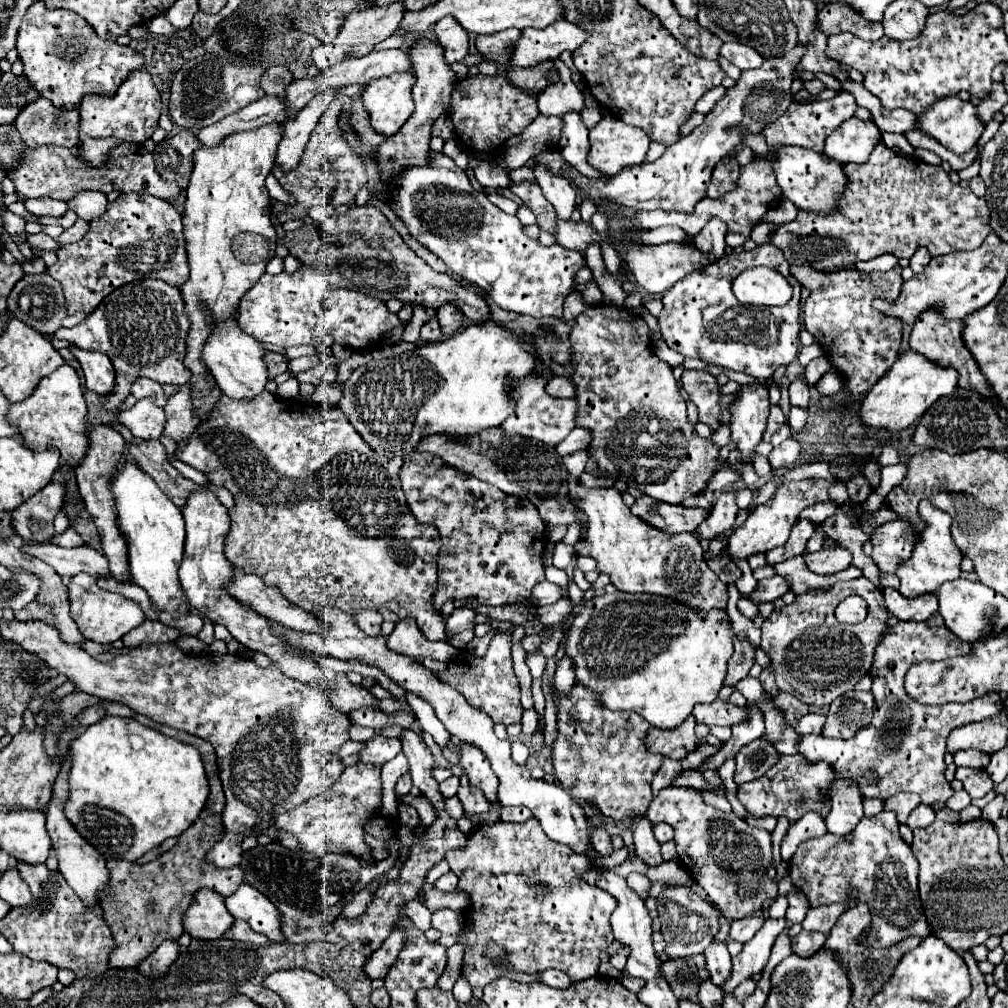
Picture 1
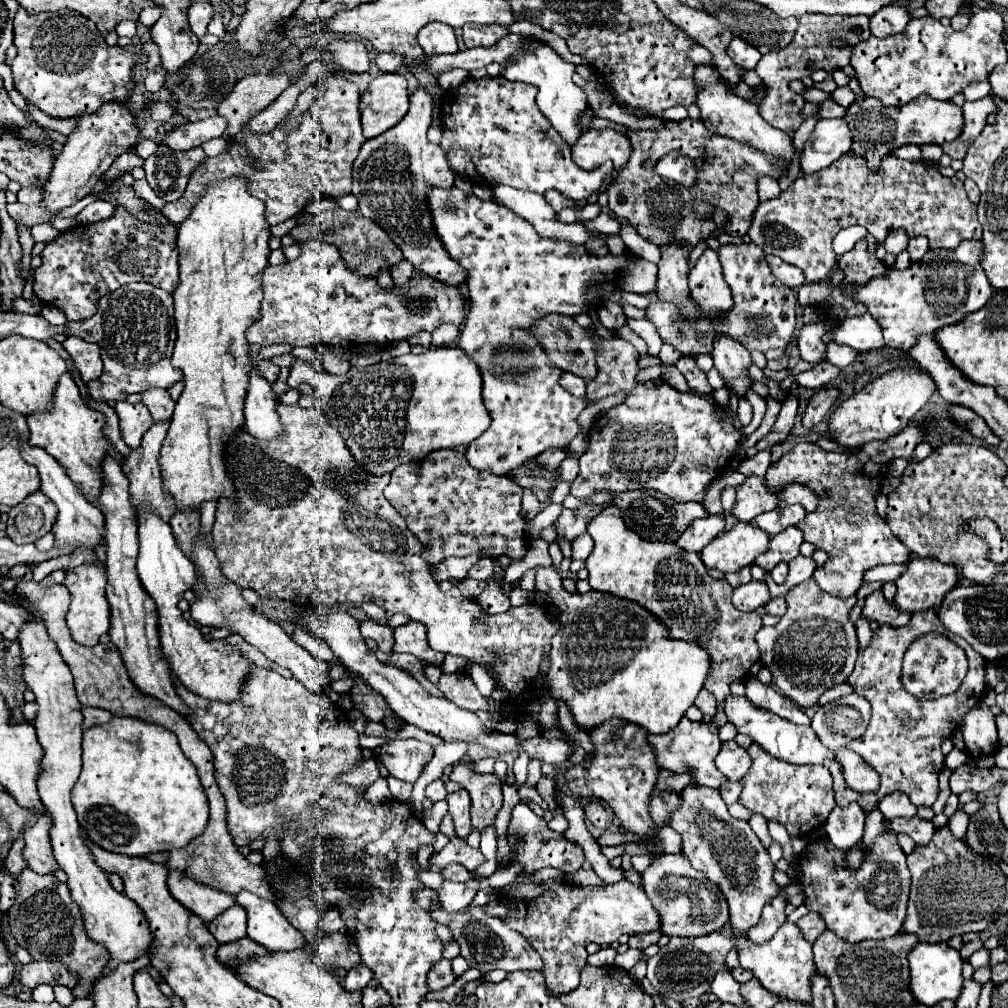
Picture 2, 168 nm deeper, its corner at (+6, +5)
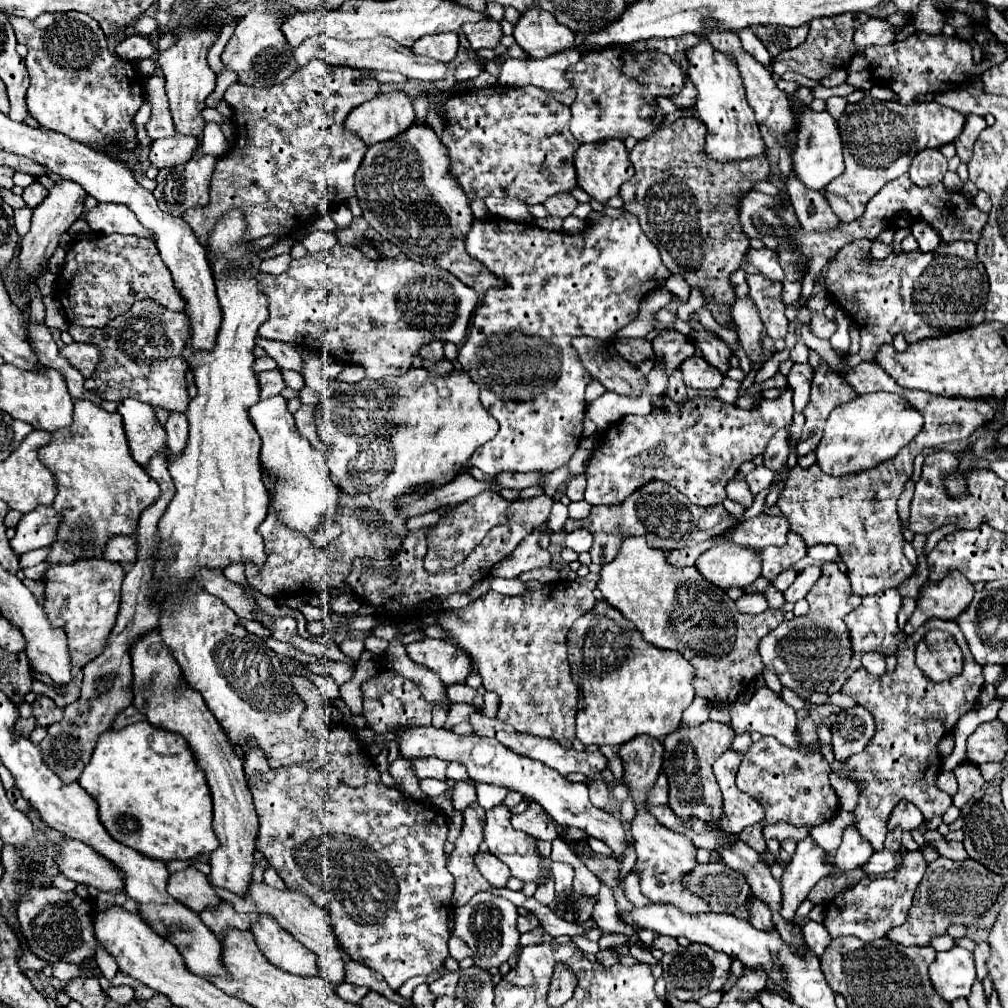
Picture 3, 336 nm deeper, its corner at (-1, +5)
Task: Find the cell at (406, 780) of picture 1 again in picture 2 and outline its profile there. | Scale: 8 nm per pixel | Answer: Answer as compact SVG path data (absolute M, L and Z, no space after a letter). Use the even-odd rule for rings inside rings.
M394 739L372 751L394 779L406 783L414 783L420 777L422 767L434 755L434 747L418 739Z

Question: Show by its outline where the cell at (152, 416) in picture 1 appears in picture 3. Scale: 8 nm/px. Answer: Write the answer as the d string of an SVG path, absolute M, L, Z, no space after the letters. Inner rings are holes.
M123 399L117 405L117 413L123 417L129 449L139 465L145 467L159 451L167 451L165 429L157 421L151 405L137 399Z

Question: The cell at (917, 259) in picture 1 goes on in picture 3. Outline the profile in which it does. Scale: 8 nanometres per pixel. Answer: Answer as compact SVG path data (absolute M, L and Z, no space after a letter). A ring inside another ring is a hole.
M915 221L915 223L911 225L911 229L913 229L913 237L917 239L921 251L933 251L933 249L937 249L937 245L941 243L939 233L937 233L935 227L931 227L929 223Z

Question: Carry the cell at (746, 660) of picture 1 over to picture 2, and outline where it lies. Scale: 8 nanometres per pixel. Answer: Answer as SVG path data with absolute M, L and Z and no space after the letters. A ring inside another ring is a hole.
M616 505L604 507L588 523L588 535L594 539L594 551L586 559L592 589L640 603L670 629L672 637L700 641L706 647L712 657L712 671L704 687L716 695L718 715L714 725L722 727L726 717L720 703L730 695L728 685L736 679L744 679L750 665L760 659L754 639L762 627L760 615L740 613L732 603L732 587L724 579L710 577L698 553L680 551L676 543L652 543L640 539L640 535L626 527Z

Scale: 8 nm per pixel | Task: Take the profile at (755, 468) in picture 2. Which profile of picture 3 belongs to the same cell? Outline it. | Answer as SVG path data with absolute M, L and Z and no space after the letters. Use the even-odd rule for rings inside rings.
M759 465L759 467L755 467L755 469L747 475L747 485L749 485L751 493L753 493L753 495L757 495L759 491L769 489L769 485L771 485L773 477L775 477L775 475L773 475L765 465Z

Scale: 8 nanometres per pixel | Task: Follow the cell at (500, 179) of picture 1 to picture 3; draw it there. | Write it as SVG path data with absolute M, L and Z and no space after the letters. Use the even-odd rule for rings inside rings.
M487 197L485 205L489 207L489 211L499 217L499 219L507 219L507 221L517 221L517 223L525 223L531 221L529 213L527 213L527 205L519 199L495 199L495 197Z

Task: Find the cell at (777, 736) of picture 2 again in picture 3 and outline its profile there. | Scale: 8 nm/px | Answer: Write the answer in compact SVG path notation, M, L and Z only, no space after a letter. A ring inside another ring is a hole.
M931 619L919 631L909 635L897 651L897 669L893 673L885 673L883 677L869 675L863 667L857 669L843 685L843 693L851 695L859 705L867 707L875 719L875 735L867 743L867 747L855 757L847 759L847 767L841 767L839 761L833 763L833 769L843 773L847 779L863 781L863 793L859 797L855 815L857 815L857 831L871 843L873 851L881 851L885 843L885 827L893 807L905 799L913 803L925 819L943 815L951 805L951 797L937 789L935 777L941 771L941 757L937 751L937 743L949 733L961 715L975 709L977 697L983 687L981 665L969 653L963 633L959 631L955 621ZM941 629L953 635L963 651L963 673L955 679L943 683L931 683L919 667L915 665L915 647L917 643L931 631Z

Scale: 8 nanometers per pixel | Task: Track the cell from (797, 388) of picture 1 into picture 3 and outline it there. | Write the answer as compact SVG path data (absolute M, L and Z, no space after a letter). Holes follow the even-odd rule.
M779 431L773 439L771 439L771 443L767 445L767 451L765 451L765 455L763 455L763 463L773 471L773 473L779 473L783 467L785 467L785 463L787 463L787 457L789 457L789 441L787 441L787 431Z

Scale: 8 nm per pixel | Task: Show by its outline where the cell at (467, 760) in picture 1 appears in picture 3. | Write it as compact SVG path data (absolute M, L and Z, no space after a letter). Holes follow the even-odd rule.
M499 805L499 807L493 807L487 811L487 823L485 823L485 843L489 845L489 851L499 857L509 869L511 869L511 875L525 881L525 883L537 883L537 885L543 885L545 879L551 875L551 871L543 873L541 871L541 863L543 863L543 855L539 853L537 849L537 839L531 837L531 835L525 835L521 831L515 831L511 827L511 813L507 807Z

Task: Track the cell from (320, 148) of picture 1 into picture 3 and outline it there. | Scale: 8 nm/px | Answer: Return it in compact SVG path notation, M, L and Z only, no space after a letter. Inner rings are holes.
M309 61L305 67L299 67L285 83L265 89L253 89L241 83L235 83L227 89L225 101L233 107L233 119L237 125L237 143L235 147L217 159L213 177L211 177L211 201L207 207L189 209L183 219L207 247L207 235L215 221L221 215L227 215L231 207L241 207L247 215L247 235L243 239L253 241L265 235L285 237L293 231L305 229L321 215L327 215L339 207L339 203L355 197L355 173L363 161L367 147L357 135L345 131L345 117L365 101L371 101L381 91L381 83L375 79L375 71L351 69L351 67L331 67L325 63Z

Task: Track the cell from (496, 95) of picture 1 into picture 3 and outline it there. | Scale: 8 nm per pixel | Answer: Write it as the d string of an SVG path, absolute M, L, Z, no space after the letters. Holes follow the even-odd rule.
M503 85L485 87L485 89L469 89L469 91L465 89L465 91L459 91L453 97L449 97L447 103L439 107L439 111L443 113L443 121L445 121L445 129L443 129L441 141L443 141L443 145L449 151L451 175L453 175L453 179L459 181L459 185L465 191L465 195L469 197L469 201L479 199L479 197L515 197L515 199L523 199L523 203L527 203L527 205L535 205L535 203L543 203L551 195L567 193L567 191L571 191L575 187L577 175L575 175L575 167L571 165L571 161L573 161L573 155L575 155L579 143L575 143L575 137L569 131L571 109L567 105L561 105L559 101L555 101L543 89L539 89L539 87L503 87Z

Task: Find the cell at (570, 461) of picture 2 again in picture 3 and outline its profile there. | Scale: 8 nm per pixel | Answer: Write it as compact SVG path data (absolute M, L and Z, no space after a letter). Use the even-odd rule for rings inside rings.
M575 475L571 477L567 489L565 489L565 495L571 499L571 501L581 501L583 499L583 491L585 491L585 475Z

